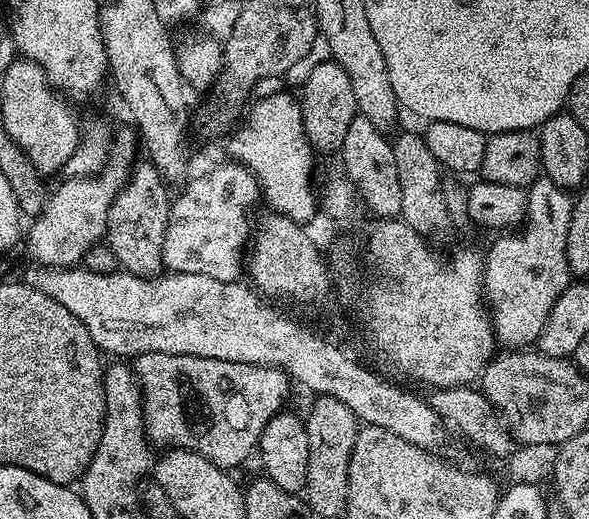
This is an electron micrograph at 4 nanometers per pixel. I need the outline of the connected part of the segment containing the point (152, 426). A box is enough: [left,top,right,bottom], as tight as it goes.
[132,352,292,468]

